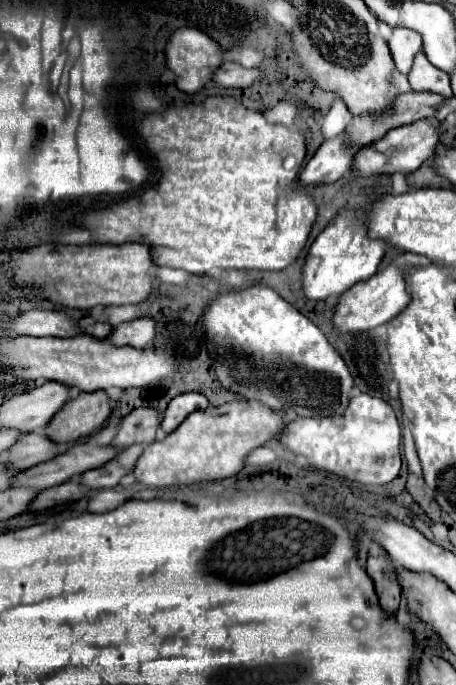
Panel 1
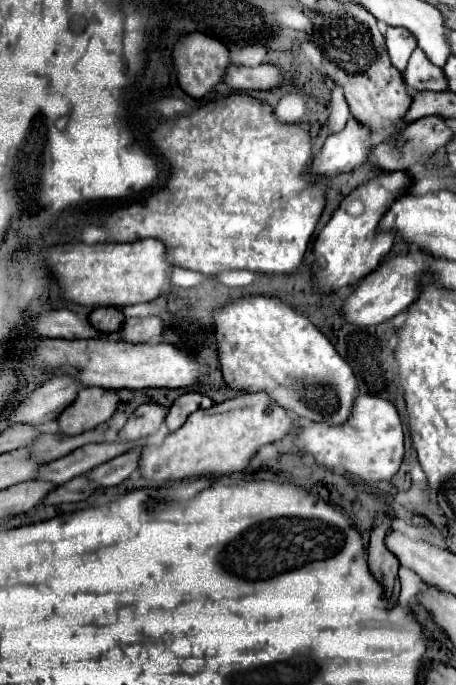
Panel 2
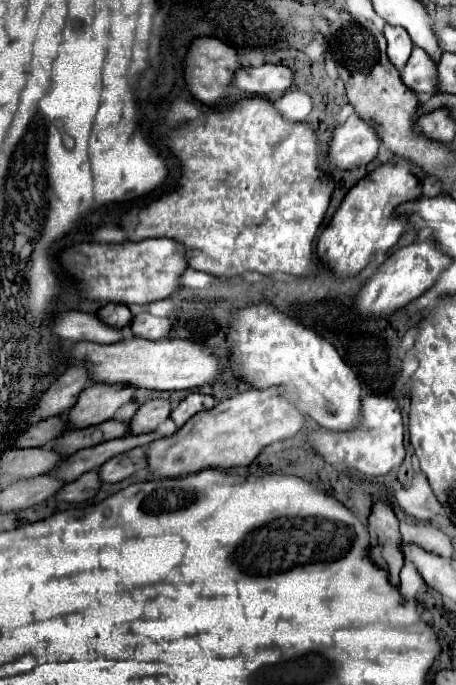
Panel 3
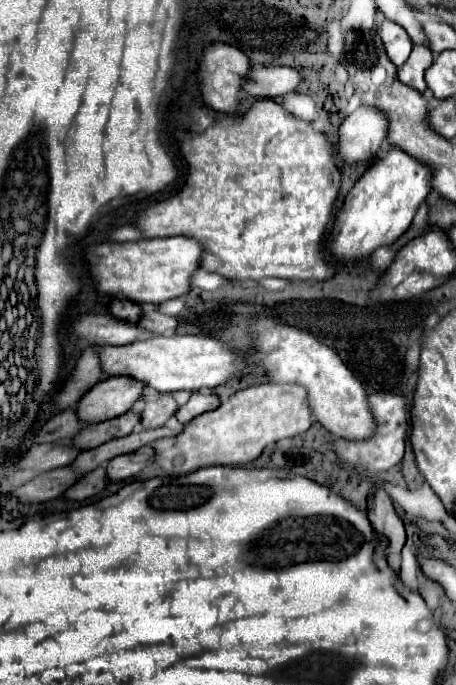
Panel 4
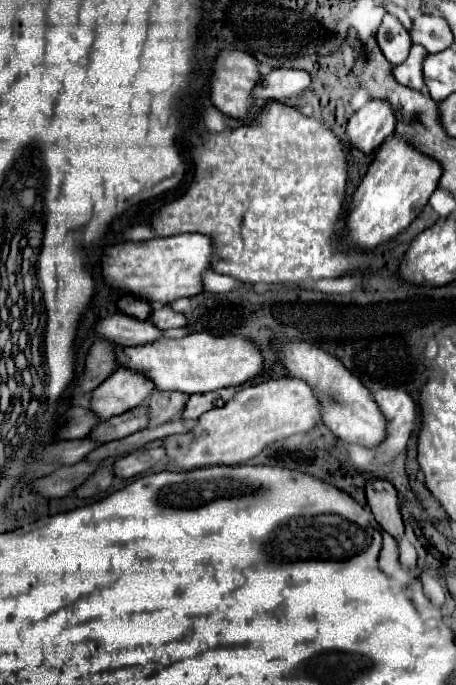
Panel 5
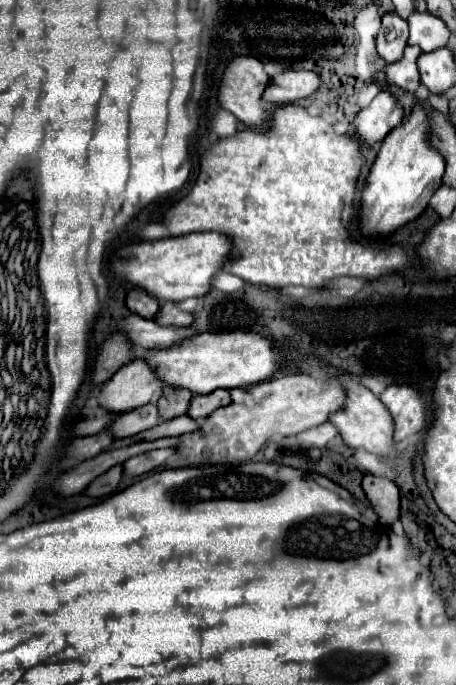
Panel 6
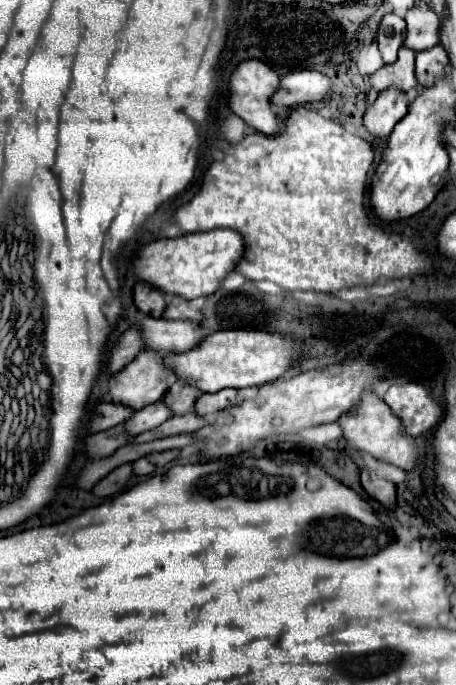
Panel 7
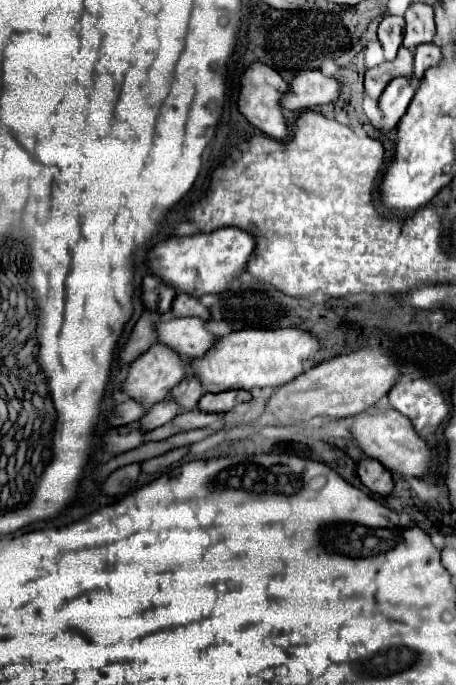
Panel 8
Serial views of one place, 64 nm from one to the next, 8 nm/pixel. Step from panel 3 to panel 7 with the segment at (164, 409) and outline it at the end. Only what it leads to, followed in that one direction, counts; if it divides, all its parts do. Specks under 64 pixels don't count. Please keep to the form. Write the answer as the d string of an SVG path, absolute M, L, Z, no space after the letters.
M178 380L178 382L172 384L172 388L168 388L164 402L168 404L168 408L174 414L186 414L186 412L192 412L194 410L196 398L198 398L196 386L188 384L184 380Z

